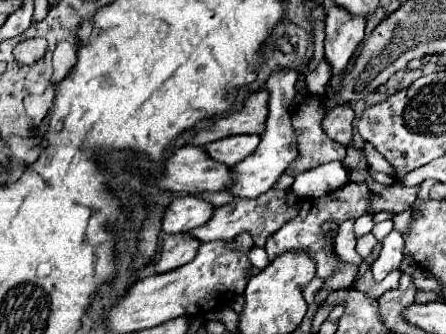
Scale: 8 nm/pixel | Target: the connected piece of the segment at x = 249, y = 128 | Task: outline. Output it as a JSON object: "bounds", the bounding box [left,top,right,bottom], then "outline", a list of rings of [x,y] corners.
{"bounds":[192,90,270,146],"outline":[[[260,90],[252,94],[240,112],[230,114],[228,118],[220,118],[210,130],[202,130],[192,144],[194,146],[204,146],[208,142],[228,138],[234,134],[264,134],[266,130],[266,118],[268,118],[268,102],[270,102],[270,92]]]}

